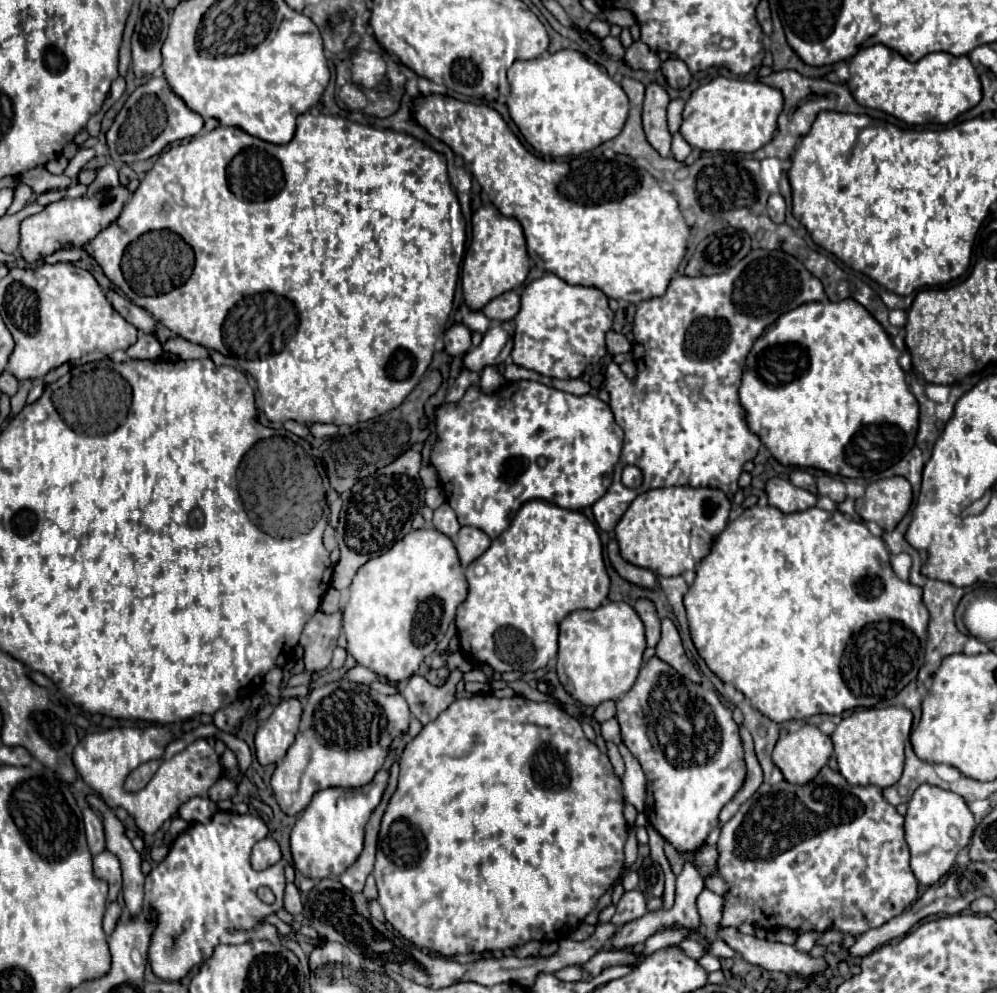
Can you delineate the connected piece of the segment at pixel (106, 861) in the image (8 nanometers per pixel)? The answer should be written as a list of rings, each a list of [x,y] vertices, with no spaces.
[[[104,850],[102,854],[94,856],[94,876],[98,880],[108,882],[110,892],[108,892],[108,902],[114,902],[120,888],[122,888],[122,870],[120,870],[120,862],[114,854],[110,854],[108,850]]]

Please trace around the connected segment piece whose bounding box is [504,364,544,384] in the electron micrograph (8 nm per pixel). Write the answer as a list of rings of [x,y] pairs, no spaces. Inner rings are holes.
[[[510,364],[506,366],[504,370],[504,378],[510,380],[510,382],[518,382],[518,380],[534,380],[534,382],[542,382],[544,384],[544,378],[532,370],[526,370],[526,368],[518,368],[516,364]]]

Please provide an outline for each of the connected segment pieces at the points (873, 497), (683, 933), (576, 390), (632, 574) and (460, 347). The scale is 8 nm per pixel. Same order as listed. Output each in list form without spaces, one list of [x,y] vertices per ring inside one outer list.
[[[902,476],[884,478],[866,488],[866,496],[856,500],[856,512],[866,522],[876,522],[882,530],[892,532],[912,504],[910,482]]]
[[[664,930],[664,932],[658,932],[658,934],[654,934],[654,936],[650,936],[650,938],[646,940],[646,948],[644,948],[642,954],[648,956],[648,954],[654,954],[654,952],[666,948],[666,946],[678,944],[678,942],[682,942],[688,934],[690,934],[688,930]]]
[[[552,378],[550,386],[556,388],[556,390],[562,390],[562,392],[568,392],[568,394],[576,394],[576,396],[582,396],[582,394],[590,392],[590,386],[586,382],[582,382],[582,380],[558,380],[558,378]]]
[[[610,540],[608,544],[608,558],[610,558],[610,564],[614,566],[614,570],[628,582],[640,586],[640,588],[648,588],[648,590],[654,590],[658,586],[658,576],[652,572],[652,570],[646,570],[646,568],[638,568],[626,560],[622,560],[620,552],[618,552],[618,544],[614,540]]]
[[[456,324],[444,334],[444,350],[450,356],[464,356],[470,350],[470,330],[464,324]]]

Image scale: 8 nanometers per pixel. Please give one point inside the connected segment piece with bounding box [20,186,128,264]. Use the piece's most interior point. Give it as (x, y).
(68, 222)

